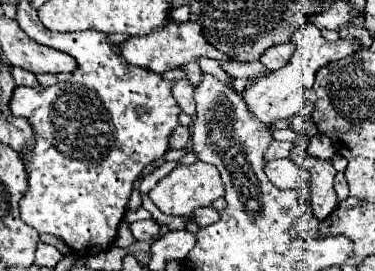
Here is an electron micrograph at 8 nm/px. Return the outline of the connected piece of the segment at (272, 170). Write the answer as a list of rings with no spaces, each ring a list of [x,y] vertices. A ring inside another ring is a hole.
[[[291,159],[267,161],[265,175],[279,189],[299,189],[299,187],[307,189],[309,187],[309,175],[303,169],[299,169]]]

